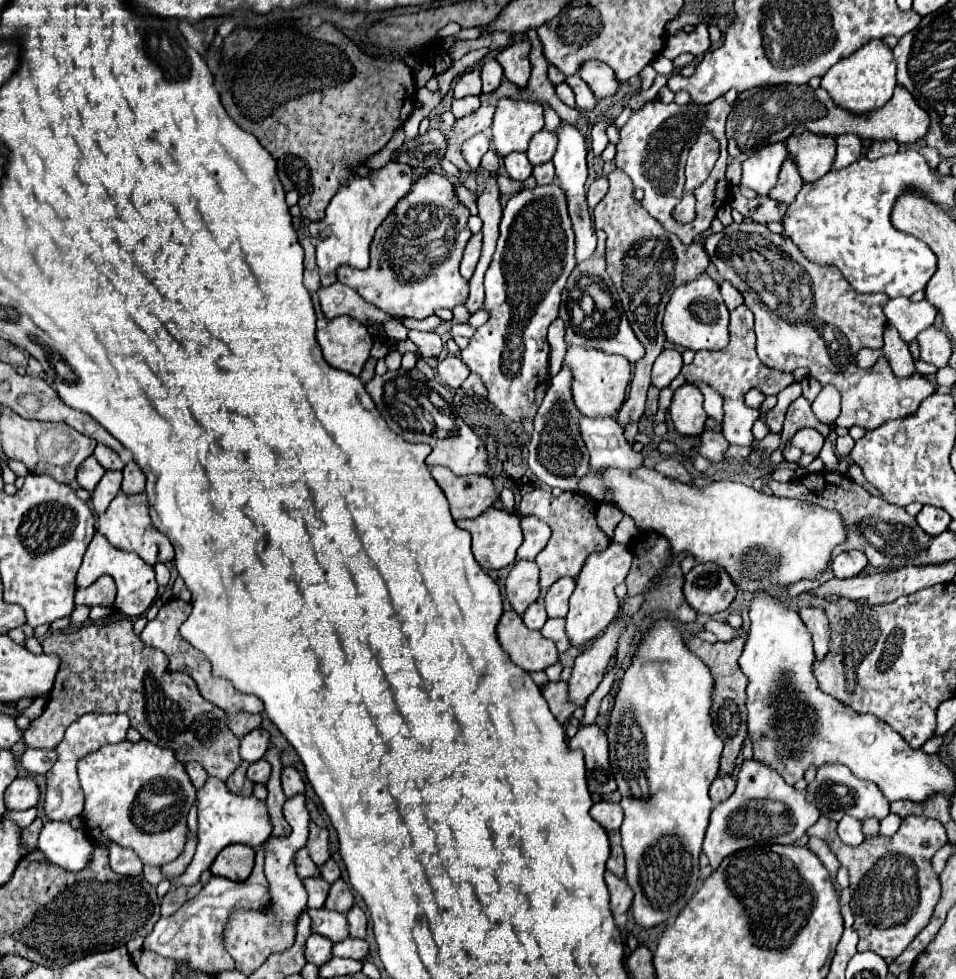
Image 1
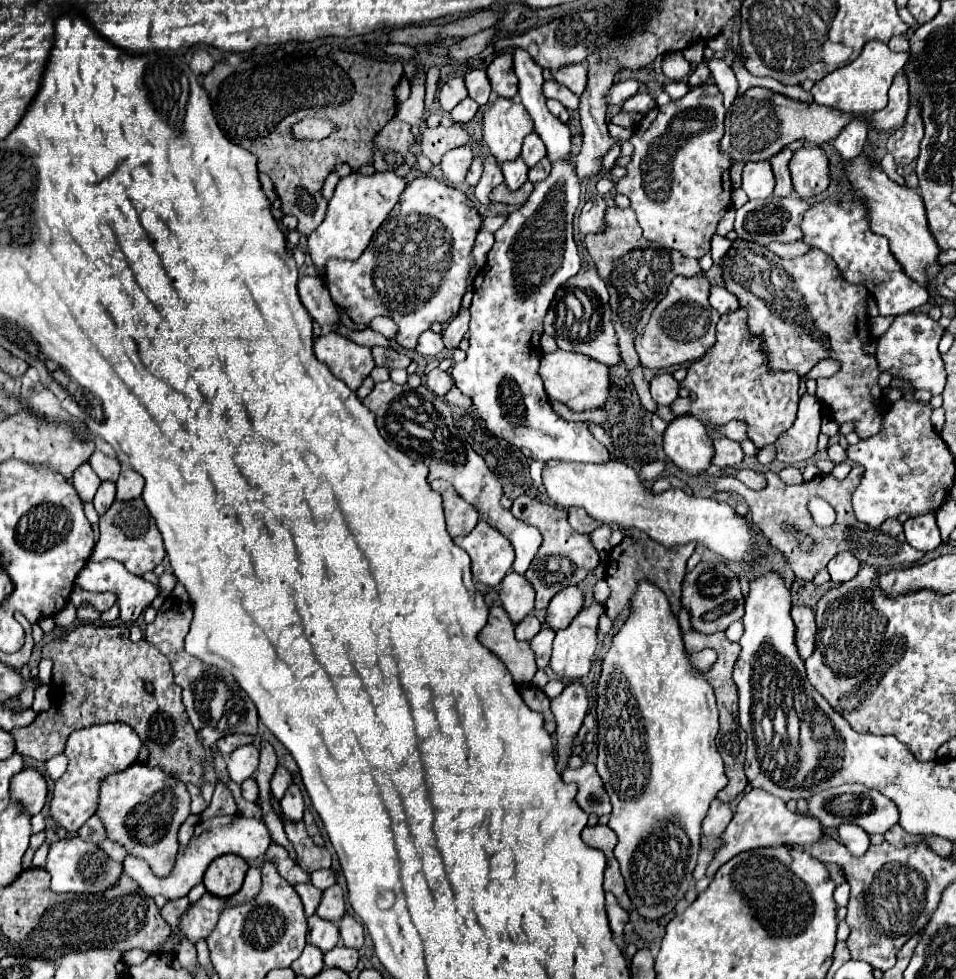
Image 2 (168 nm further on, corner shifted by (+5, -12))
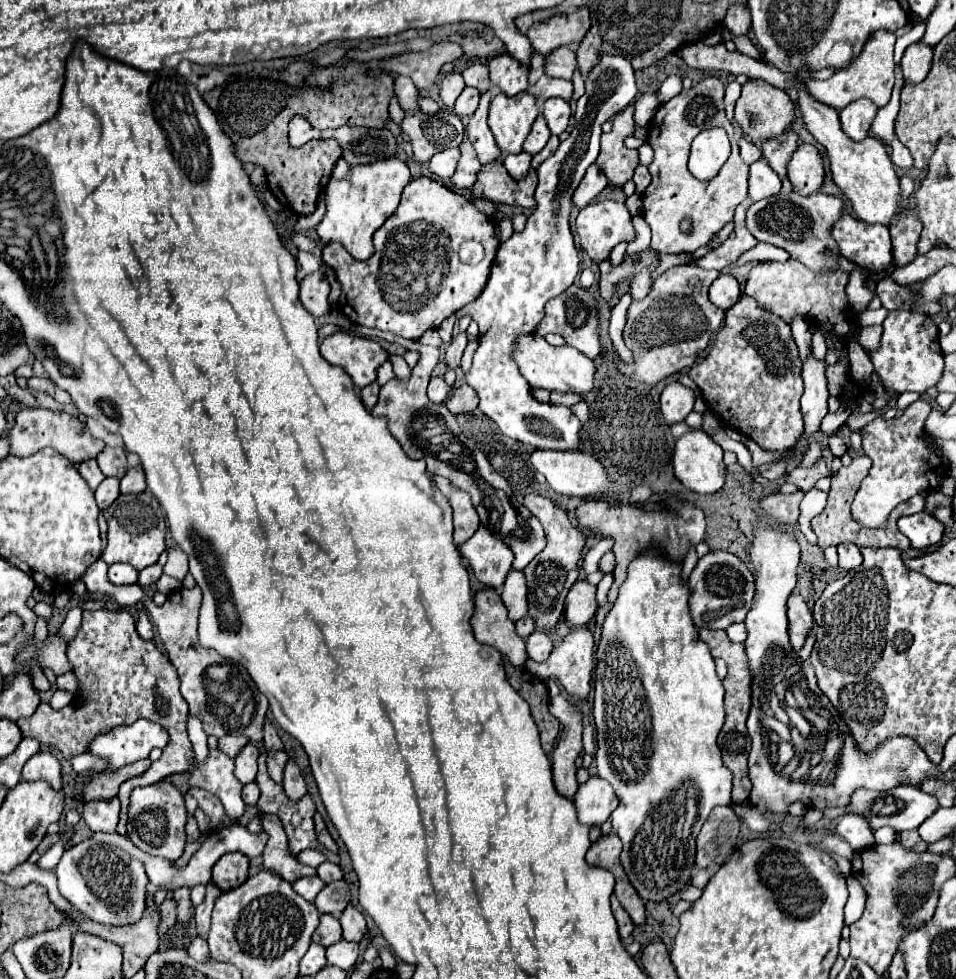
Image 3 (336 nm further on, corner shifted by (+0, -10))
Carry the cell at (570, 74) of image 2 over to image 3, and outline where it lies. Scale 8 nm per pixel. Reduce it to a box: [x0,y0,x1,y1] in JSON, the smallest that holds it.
[545,47,577,81]

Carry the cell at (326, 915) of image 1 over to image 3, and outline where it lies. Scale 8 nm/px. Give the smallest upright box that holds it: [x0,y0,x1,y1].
[313,915,341,947]

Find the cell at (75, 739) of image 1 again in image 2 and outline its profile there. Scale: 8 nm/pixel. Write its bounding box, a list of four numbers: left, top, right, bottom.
[52,723,142,833]

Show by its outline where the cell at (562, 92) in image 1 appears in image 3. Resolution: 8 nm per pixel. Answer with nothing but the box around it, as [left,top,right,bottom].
[543,99,571,135]

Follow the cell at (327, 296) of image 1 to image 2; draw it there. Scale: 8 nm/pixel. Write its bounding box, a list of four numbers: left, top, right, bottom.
[298,277,338,327]

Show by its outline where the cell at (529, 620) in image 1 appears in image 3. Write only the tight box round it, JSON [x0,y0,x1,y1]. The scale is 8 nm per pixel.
[515,617,535,639]

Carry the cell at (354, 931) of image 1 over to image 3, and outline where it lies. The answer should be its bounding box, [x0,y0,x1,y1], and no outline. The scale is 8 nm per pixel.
[341,905,367,941]

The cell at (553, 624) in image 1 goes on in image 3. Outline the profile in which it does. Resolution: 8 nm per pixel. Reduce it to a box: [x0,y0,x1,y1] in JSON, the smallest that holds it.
[525,631,553,661]

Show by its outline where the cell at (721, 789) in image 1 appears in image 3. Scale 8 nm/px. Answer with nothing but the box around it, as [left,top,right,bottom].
[697,807,739,867]

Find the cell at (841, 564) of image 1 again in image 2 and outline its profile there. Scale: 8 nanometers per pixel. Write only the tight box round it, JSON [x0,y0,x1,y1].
[828,551,860,583]

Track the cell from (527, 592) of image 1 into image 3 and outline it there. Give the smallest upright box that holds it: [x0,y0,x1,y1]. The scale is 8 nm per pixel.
[503,571,527,621]

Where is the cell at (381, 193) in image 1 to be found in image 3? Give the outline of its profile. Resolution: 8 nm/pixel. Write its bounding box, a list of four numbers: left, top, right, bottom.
[317,159,411,259]

